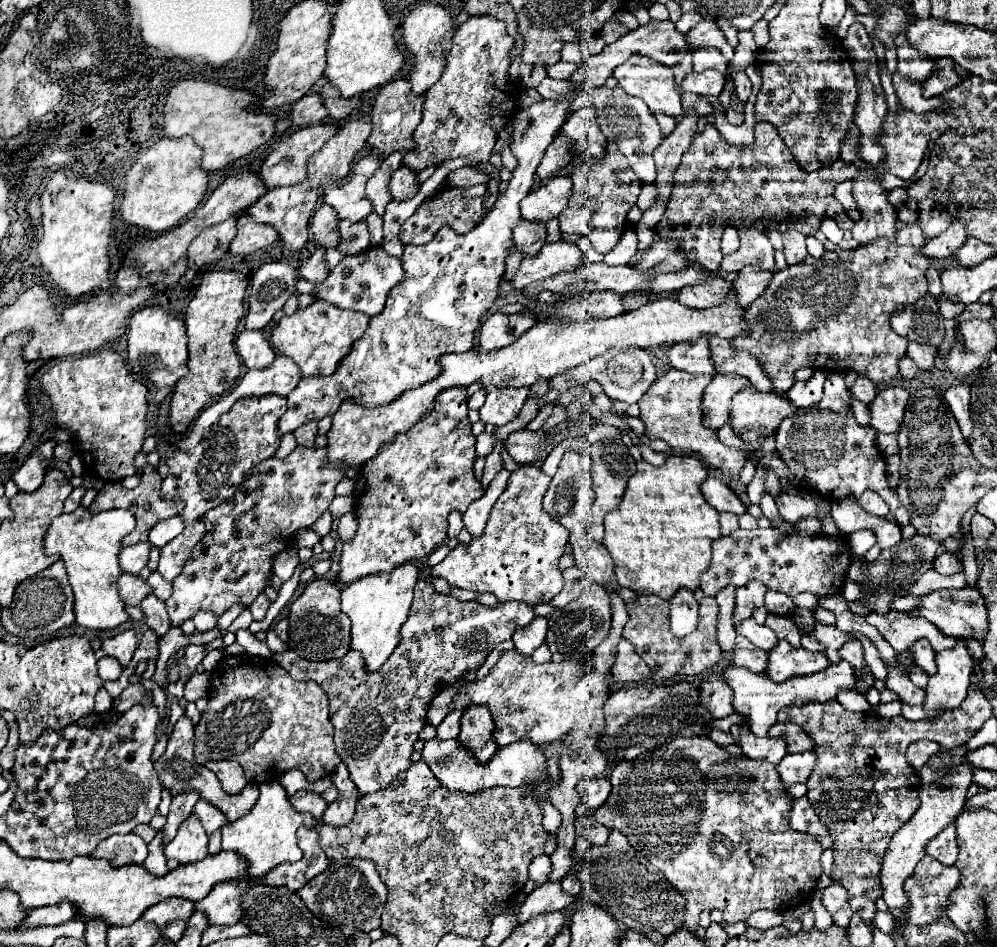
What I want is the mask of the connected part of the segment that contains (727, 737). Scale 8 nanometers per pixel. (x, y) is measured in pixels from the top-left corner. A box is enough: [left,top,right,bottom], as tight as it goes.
[708,729,738,746]

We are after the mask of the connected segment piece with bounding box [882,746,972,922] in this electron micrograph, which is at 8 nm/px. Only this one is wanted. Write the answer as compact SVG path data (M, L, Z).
M956 746L956 748L950 748L950 750L940 750L938 754L930 756L930 766L934 770L942 768L944 760L942 760L942 754L950 754L952 758L952 764L946 768L944 776L938 780L938 782L932 782L928 788L922 788L918 792L920 796L920 808L916 810L916 814L892 836L892 842L890 842L890 848L884 856L884 864L882 864L882 886L884 886L884 902L888 904L888 910L890 914L894 914L896 922L904 916L902 910L904 910L904 904L906 904L906 894L902 890L904 886L904 880L906 876L910 876L910 872L914 872L916 864L922 860L922 856L926 854L924 852L924 846L928 840L932 840L934 836L938 836L948 824L952 824L958 816L958 812L964 808L964 802L966 802L966 790L968 786L972 784L972 766L968 762L964 762L966 754L968 754L968 748L966 746Z

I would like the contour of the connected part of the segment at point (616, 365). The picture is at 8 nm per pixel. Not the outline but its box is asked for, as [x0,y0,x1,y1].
[550,346,658,404]

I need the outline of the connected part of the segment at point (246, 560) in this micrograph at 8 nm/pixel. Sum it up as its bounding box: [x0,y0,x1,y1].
[166,446,346,626]

